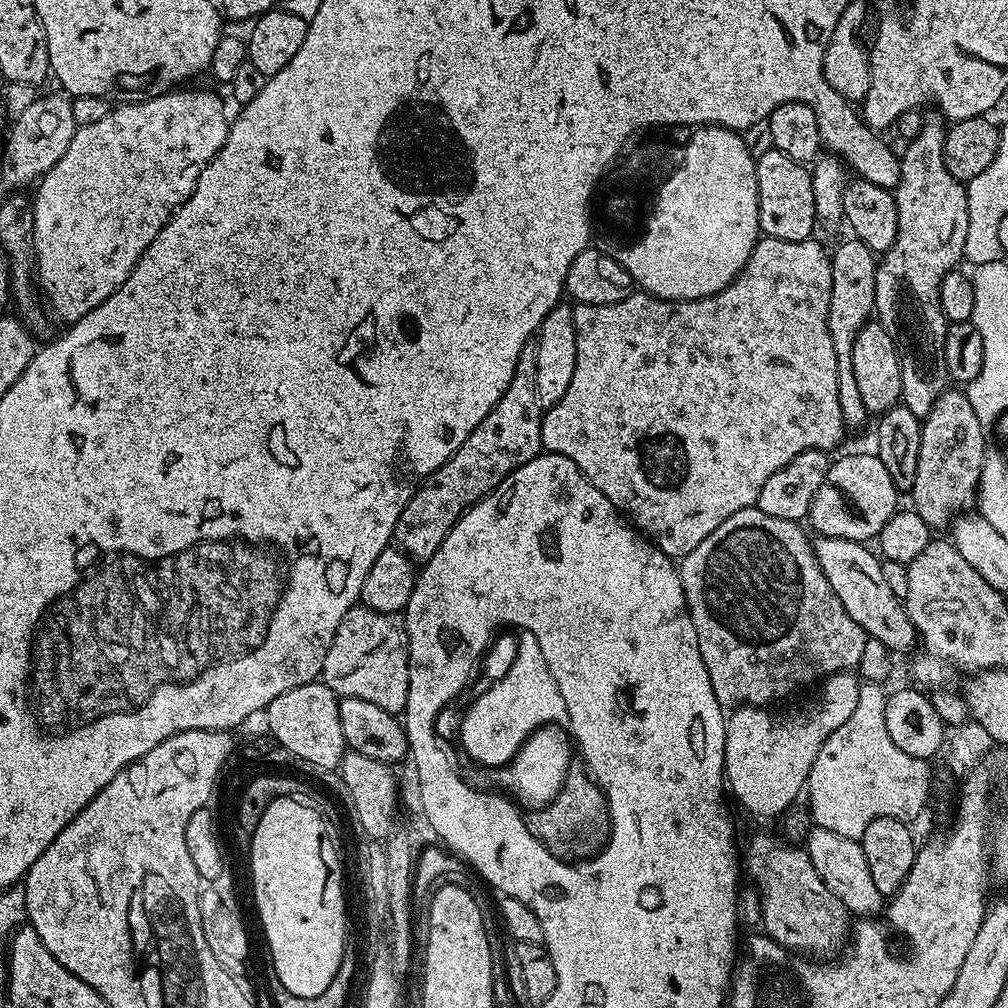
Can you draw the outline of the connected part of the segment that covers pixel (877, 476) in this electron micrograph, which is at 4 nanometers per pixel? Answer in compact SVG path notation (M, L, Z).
M852 452L829 463L826 482L818 486L818 494L814 494L814 502L806 517L807 523L812 523L813 533L868 542L871 536L872 539L879 537L882 526L886 526L898 511L899 504L896 503L901 493L894 486L894 478L890 478L880 457L868 452Z

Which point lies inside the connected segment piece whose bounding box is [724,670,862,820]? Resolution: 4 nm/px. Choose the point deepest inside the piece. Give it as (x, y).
(768, 756)

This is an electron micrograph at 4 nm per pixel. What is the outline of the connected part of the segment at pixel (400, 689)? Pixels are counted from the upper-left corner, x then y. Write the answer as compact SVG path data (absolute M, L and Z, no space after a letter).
M362 603L346 610L342 622L338 622L334 642L330 642L330 650L326 650L322 683L330 686L330 690L334 690L341 698L362 698L365 702L374 702L374 706L382 706L382 710L400 714L406 706L409 682L408 631L403 615L398 612L370 610Z

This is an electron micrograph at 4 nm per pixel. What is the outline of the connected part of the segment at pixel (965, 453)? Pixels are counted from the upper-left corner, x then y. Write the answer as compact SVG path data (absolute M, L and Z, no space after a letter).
M956 386L943 392L927 416L923 417L918 446L918 470L914 474L910 496L911 507L928 528L947 529L957 516L971 513L977 507L980 475L986 455L984 432L986 425L978 422L978 414L974 414L974 406L970 406L967 391Z

